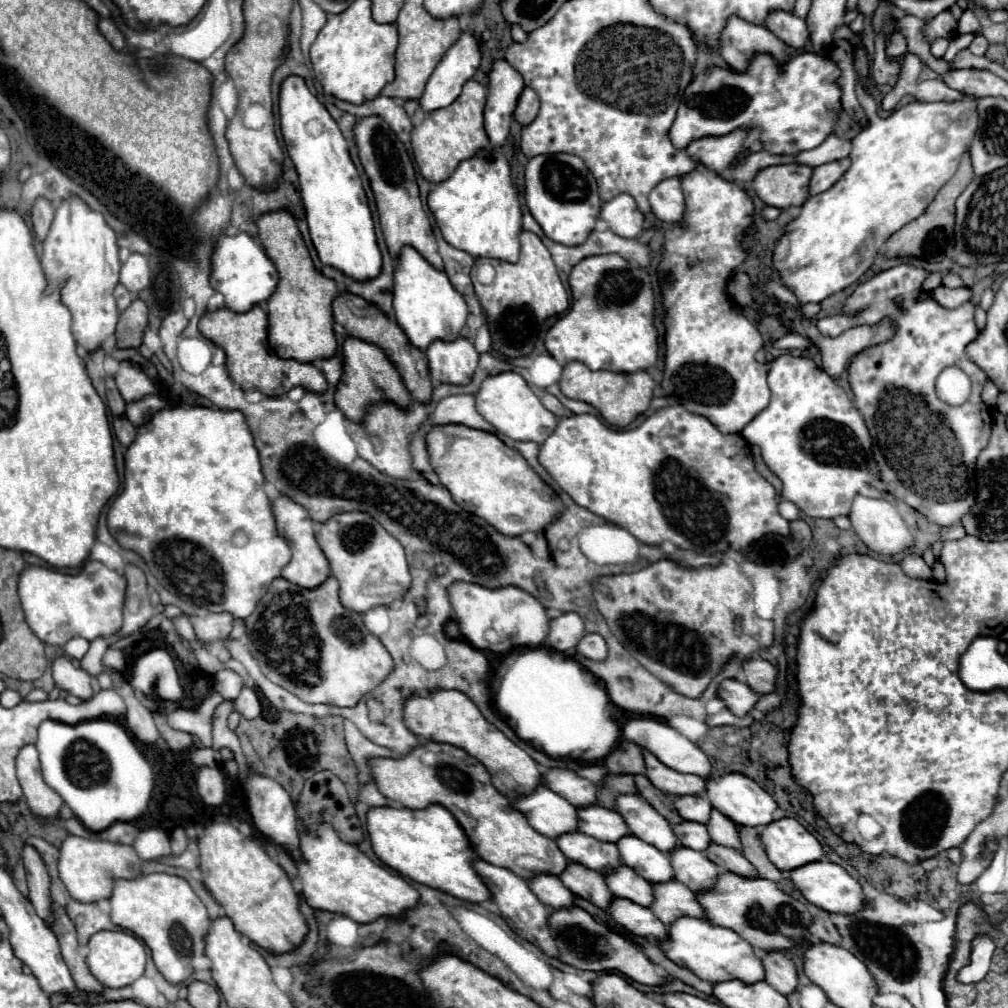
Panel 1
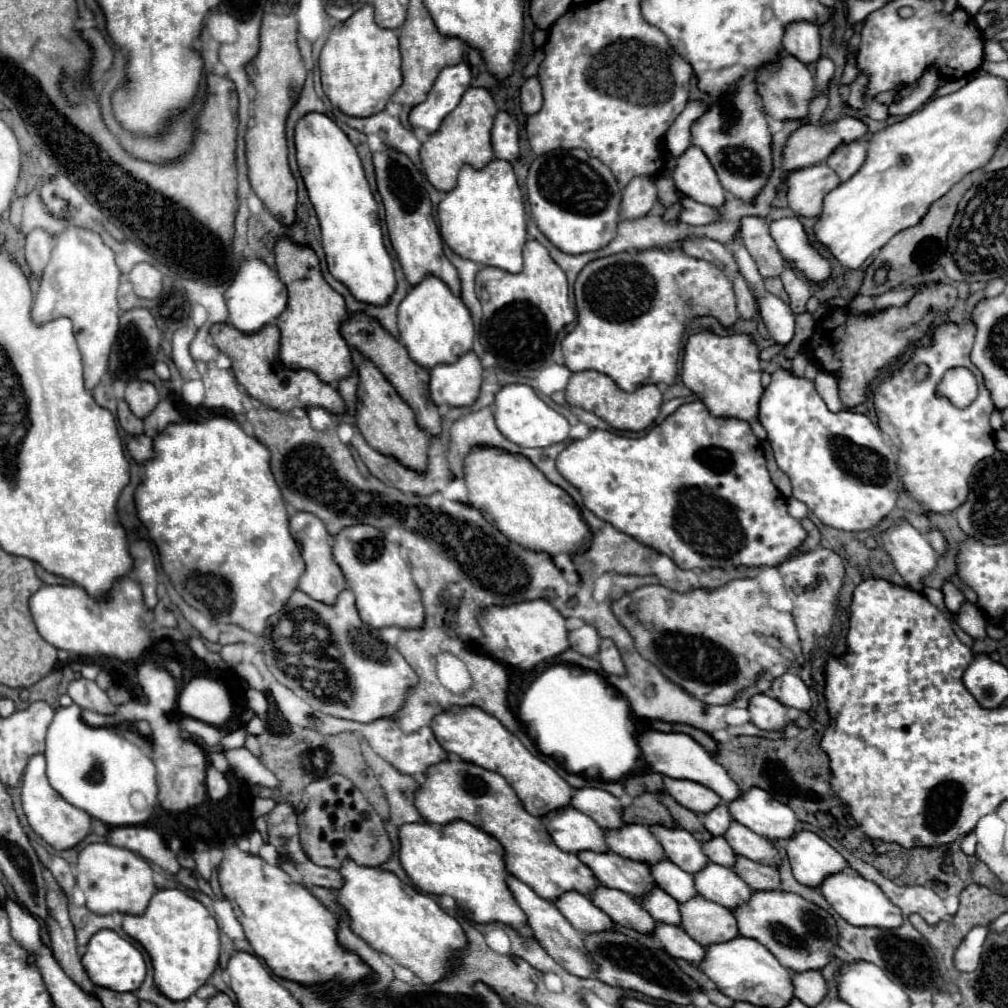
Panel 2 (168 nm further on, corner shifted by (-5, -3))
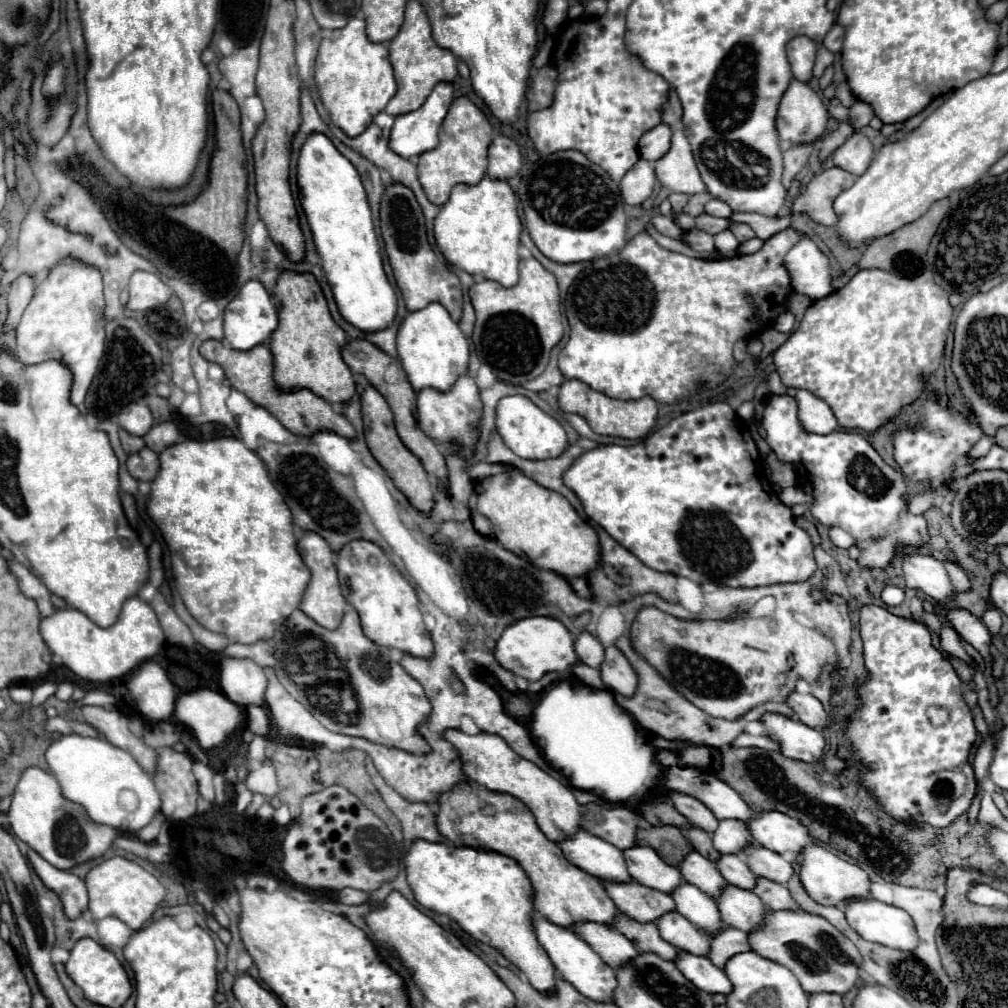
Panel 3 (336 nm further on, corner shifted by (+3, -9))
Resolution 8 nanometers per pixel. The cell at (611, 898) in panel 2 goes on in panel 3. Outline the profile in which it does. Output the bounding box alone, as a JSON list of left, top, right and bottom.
[610,913,676,961]

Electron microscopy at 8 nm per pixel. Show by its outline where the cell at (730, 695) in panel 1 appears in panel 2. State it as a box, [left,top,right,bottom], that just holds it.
[748,695,796,731]

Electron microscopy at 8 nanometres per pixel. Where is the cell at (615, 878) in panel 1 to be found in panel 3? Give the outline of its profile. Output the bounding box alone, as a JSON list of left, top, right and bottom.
[656,911,710,955]

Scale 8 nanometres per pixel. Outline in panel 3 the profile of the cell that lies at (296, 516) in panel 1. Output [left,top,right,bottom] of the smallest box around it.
[298,531,348,629]

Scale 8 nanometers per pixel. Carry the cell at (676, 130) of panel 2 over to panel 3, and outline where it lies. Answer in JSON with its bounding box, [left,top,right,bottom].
[638,123,672,161]

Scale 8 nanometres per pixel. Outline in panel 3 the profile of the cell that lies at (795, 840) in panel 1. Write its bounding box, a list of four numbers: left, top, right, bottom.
[798,845,870,905]

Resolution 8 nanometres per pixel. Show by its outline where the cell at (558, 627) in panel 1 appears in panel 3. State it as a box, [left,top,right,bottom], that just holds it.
[574,631,604,667]

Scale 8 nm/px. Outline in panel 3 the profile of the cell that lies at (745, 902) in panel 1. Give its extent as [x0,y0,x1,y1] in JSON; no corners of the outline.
[748,911,862,993]

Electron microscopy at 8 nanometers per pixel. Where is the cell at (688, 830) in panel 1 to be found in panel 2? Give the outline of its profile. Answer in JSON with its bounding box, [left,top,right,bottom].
[704,837,736,869]

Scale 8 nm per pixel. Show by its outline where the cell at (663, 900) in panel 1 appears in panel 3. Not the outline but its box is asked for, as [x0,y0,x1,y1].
[708,927,750,967]

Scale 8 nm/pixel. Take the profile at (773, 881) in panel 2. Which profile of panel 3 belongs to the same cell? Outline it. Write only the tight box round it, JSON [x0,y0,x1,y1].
[754,877,798,909]

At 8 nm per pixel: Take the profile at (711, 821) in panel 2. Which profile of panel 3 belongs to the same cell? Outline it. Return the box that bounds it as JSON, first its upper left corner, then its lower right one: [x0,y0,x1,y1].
[712,819,752,853]

